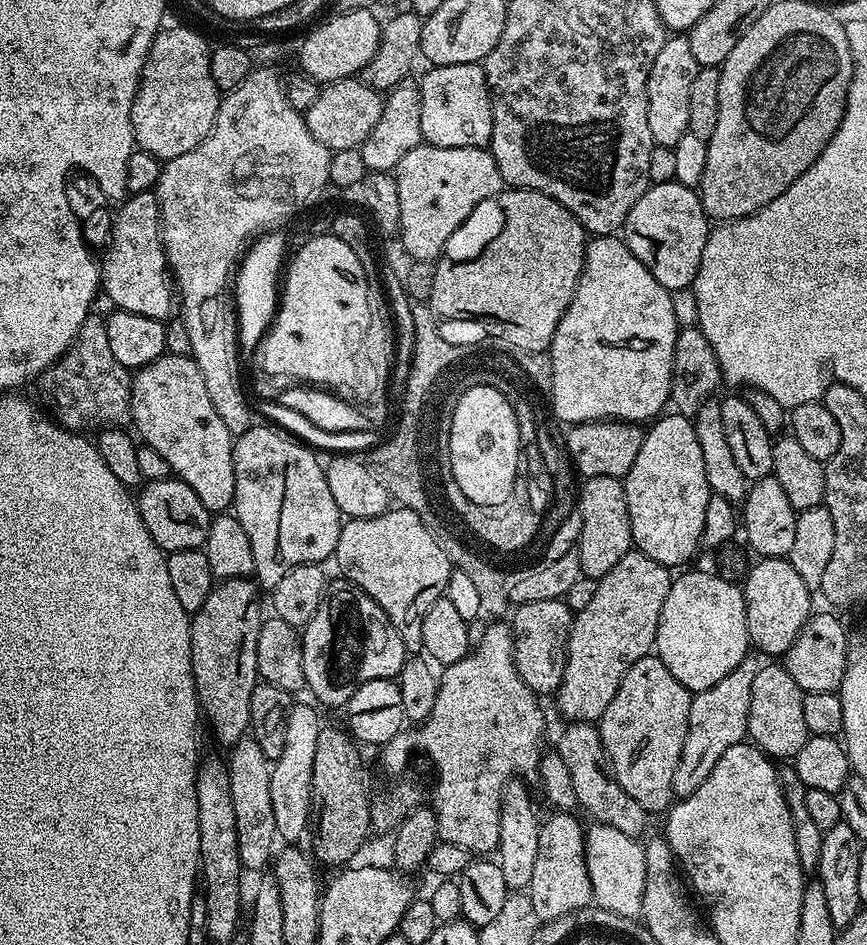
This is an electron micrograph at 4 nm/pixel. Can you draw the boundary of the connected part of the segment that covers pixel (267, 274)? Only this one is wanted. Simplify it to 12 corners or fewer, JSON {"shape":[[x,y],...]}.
{"shape":[[283,231],[257,237],[234,277],[237,343],[255,353],[272,327]]}

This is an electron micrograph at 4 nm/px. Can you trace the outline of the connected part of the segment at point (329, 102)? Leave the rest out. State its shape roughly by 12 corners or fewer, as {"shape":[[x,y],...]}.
{"shape":[[356,76],[327,81],[302,112],[332,152],[359,148],[384,96]]}

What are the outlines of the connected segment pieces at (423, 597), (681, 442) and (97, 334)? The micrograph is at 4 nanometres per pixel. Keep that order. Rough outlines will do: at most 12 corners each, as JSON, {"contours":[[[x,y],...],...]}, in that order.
{"contours":[[[409,508],[345,519],[343,579],[382,606],[405,649],[445,595],[452,559]],[[664,414],[622,478],[635,551],[701,547],[710,489],[695,423]],[[103,315],[38,378],[61,428],[120,426],[132,376],[117,365]]]}

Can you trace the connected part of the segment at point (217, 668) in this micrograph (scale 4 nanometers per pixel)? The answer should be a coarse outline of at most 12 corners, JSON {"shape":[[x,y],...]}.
{"shape":[[221,580],[191,613],[192,673],[225,746],[245,739],[261,589]]}

